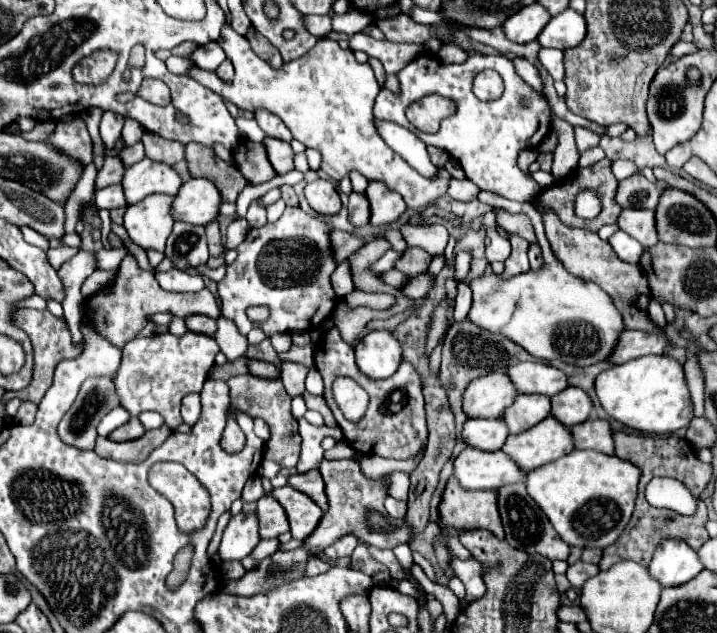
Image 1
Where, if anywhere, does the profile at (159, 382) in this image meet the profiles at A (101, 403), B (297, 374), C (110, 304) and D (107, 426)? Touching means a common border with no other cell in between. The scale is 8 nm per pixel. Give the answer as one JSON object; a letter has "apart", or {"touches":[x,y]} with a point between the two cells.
{"A":{"touches":[117,392]},"B":"apart","C":{"touches":[130,340]},"D":{"touches":[127,410]}}

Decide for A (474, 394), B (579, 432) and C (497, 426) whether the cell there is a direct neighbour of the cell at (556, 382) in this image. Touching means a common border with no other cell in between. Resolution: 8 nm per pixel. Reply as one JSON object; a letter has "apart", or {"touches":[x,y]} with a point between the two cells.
{"A":{"touches":[513,383]},"B":"apart","C":"apart"}

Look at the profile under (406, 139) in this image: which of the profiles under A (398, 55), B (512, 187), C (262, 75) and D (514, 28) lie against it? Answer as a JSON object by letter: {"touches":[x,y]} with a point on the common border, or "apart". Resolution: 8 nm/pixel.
{"A":"apart","B":{"touches":[403,126]},"C":{"touches":[401,156]},"D":"apart"}

